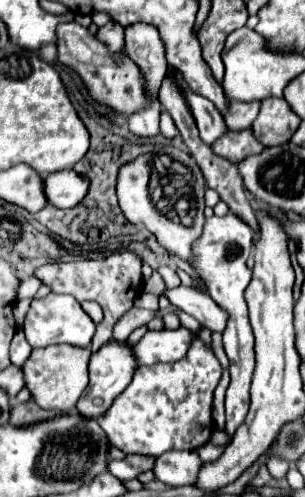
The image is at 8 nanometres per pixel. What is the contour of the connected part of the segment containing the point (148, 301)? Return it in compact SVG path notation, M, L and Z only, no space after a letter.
M141 292L141 296L133 302L133 306L155 312L157 310L157 296L155 294L149 294L149 292Z

